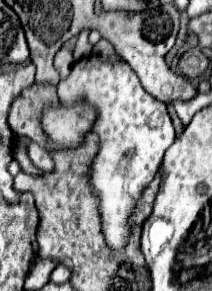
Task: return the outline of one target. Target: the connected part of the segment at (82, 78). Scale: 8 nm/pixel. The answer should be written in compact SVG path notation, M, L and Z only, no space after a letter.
M98 55L82 57L70 75L58 83L62 105L88 103L96 111L92 131L100 137L98 151L88 169L88 183L98 199L104 241L110 249L124 249L132 233L136 203L156 177L164 151L174 143L176 131L166 105L152 97L128 63L106 63Z

